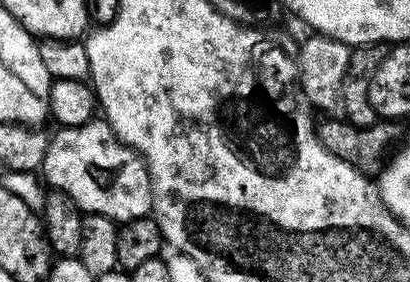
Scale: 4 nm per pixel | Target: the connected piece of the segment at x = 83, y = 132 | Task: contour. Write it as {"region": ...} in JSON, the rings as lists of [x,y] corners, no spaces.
{"region":[[[92,119],[77,127],[59,127],[47,142],[47,150],[43,156],[41,177],[54,192],[62,193],[74,203],[84,214],[96,213],[105,215],[116,223],[132,221],[148,216],[151,208],[151,180],[142,157],[135,150],[123,145],[117,135],[107,125],[106,120]]]}

